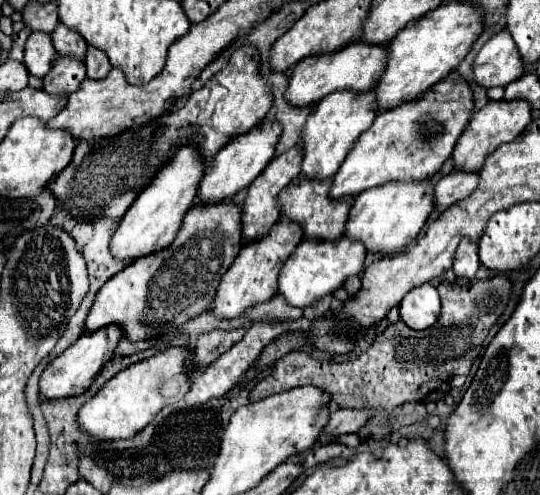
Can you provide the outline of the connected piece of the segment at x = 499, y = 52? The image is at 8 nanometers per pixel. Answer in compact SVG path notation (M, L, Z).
M500 31L478 53L474 61L474 77L478 85L490 89L496 85L508 85L524 75L524 63L516 55L512 35Z

